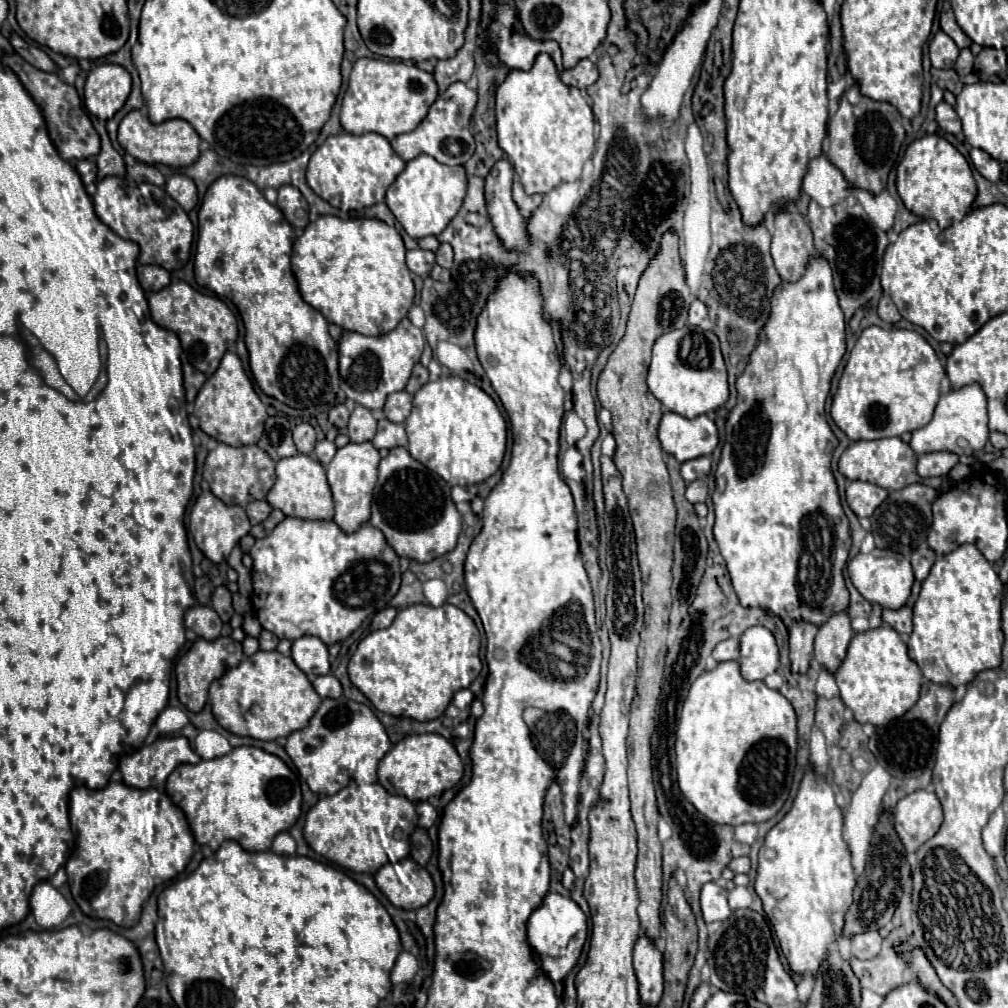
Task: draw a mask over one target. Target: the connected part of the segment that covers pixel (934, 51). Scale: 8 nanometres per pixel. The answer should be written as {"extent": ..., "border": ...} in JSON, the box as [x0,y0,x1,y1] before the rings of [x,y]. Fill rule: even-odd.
{"extent":[929,32,959,68],"border":[[[937,32],[929,44],[929,56],[933,68],[953,68],[959,56],[959,48],[945,32]]]}

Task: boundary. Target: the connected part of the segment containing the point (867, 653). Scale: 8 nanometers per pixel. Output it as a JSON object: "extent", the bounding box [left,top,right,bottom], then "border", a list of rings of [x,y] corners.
{"extent":[835,624,923,726],"border":[[[883,624],[875,630],[857,632],[851,638],[847,656],[835,670],[835,680],[841,700],[853,710],[857,722],[885,726],[891,720],[903,716],[919,700],[923,674],[917,662],[909,658],[901,636],[891,626]]]}

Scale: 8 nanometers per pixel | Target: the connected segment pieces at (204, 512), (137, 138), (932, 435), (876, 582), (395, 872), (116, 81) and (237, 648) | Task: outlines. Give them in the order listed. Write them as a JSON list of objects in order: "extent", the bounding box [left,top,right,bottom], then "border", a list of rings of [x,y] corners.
[{"extent":[189,490,251,564],"border":[[[203,490],[201,496],[195,500],[191,514],[189,514],[189,528],[191,534],[195,538],[197,548],[215,564],[225,562],[229,558],[229,552],[233,550],[233,546],[239,542],[241,536],[245,536],[251,530],[251,524],[247,522],[247,514],[241,506],[229,506],[223,500],[219,500],[217,496],[211,494],[211,490]]]},{"extent":[117,110,201,168],"border":[[[131,110],[119,124],[119,136],[117,136],[121,148],[145,164],[165,164],[171,168],[189,166],[199,158],[199,144],[201,138],[193,130],[193,126],[185,120],[167,120],[161,124],[153,124],[141,110]]]},{"extent":[911,384,989,456],"border":[[[969,384],[957,390],[949,390],[947,394],[941,396],[933,420],[915,430],[911,436],[911,448],[917,454],[927,454],[927,452],[937,452],[937,450],[949,450],[955,452],[957,456],[961,454],[973,454],[985,446],[989,438],[989,428],[987,428],[987,396],[981,388],[981,384]]]},{"extent":[847,548,915,610],"border":[[[875,548],[869,554],[859,552],[849,562],[847,572],[849,572],[853,586],[863,594],[863,598],[867,598],[869,602],[881,604],[883,608],[895,608],[895,610],[907,602],[907,598],[911,594],[911,586],[915,582],[913,568],[911,568],[909,560],[903,554],[889,550],[889,548]]]},{"extent":[375,858,435,910],"border":[[[405,858],[392,866],[387,862],[375,874],[375,882],[381,888],[381,892],[391,900],[391,904],[403,910],[421,908],[435,894],[431,874],[413,858]]]},{"extent":[85,64,131,120],"border":[[[119,64],[95,66],[85,82],[85,108],[99,120],[109,120],[125,104],[131,92],[131,76]]]},{"extent":[175,636,243,712],"border":[[[219,636],[215,640],[205,640],[199,638],[195,640],[195,644],[179,658],[177,666],[175,666],[175,676],[177,676],[177,684],[179,684],[179,700],[181,704],[185,704],[191,712],[199,712],[205,702],[207,702],[207,690],[209,684],[223,676],[223,670],[229,670],[231,666],[237,666],[243,660],[243,650],[241,650],[241,642],[233,640],[231,636]]]}]

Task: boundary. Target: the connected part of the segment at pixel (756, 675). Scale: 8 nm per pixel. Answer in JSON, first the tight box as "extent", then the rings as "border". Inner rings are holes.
{"extent":[739,626,779,680],"border":[[[753,626],[743,632],[739,664],[745,680],[763,680],[779,668],[779,650],[771,630]]]}

